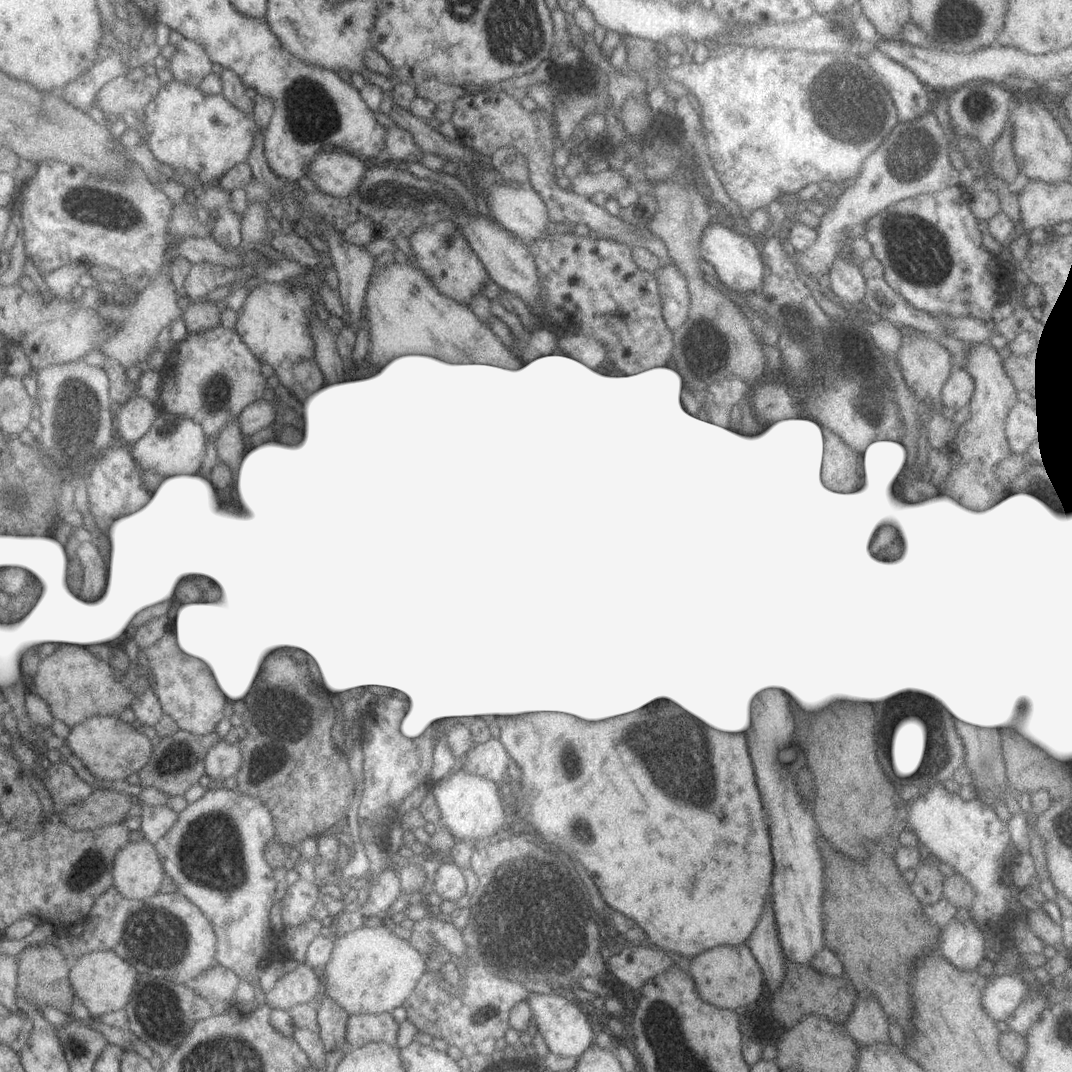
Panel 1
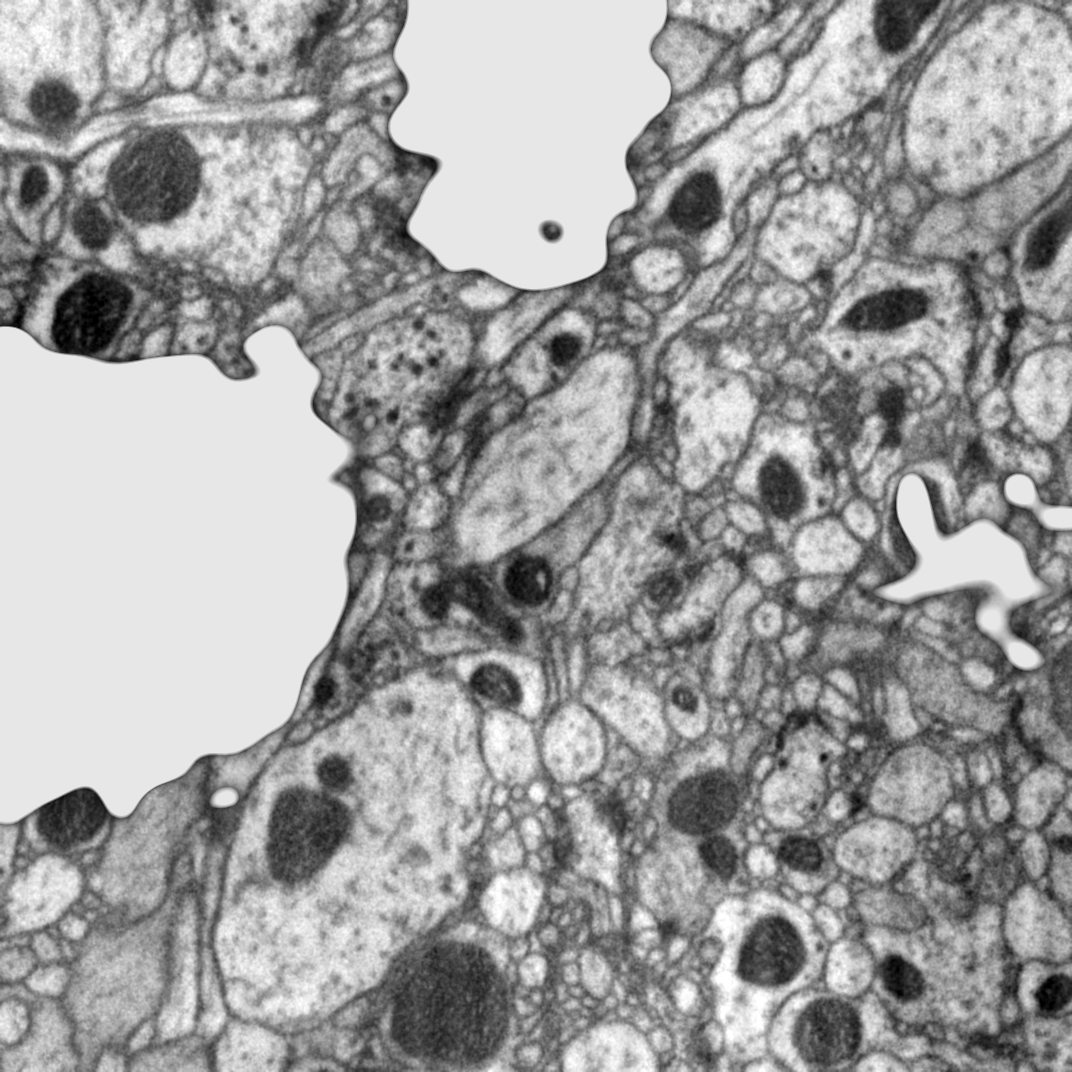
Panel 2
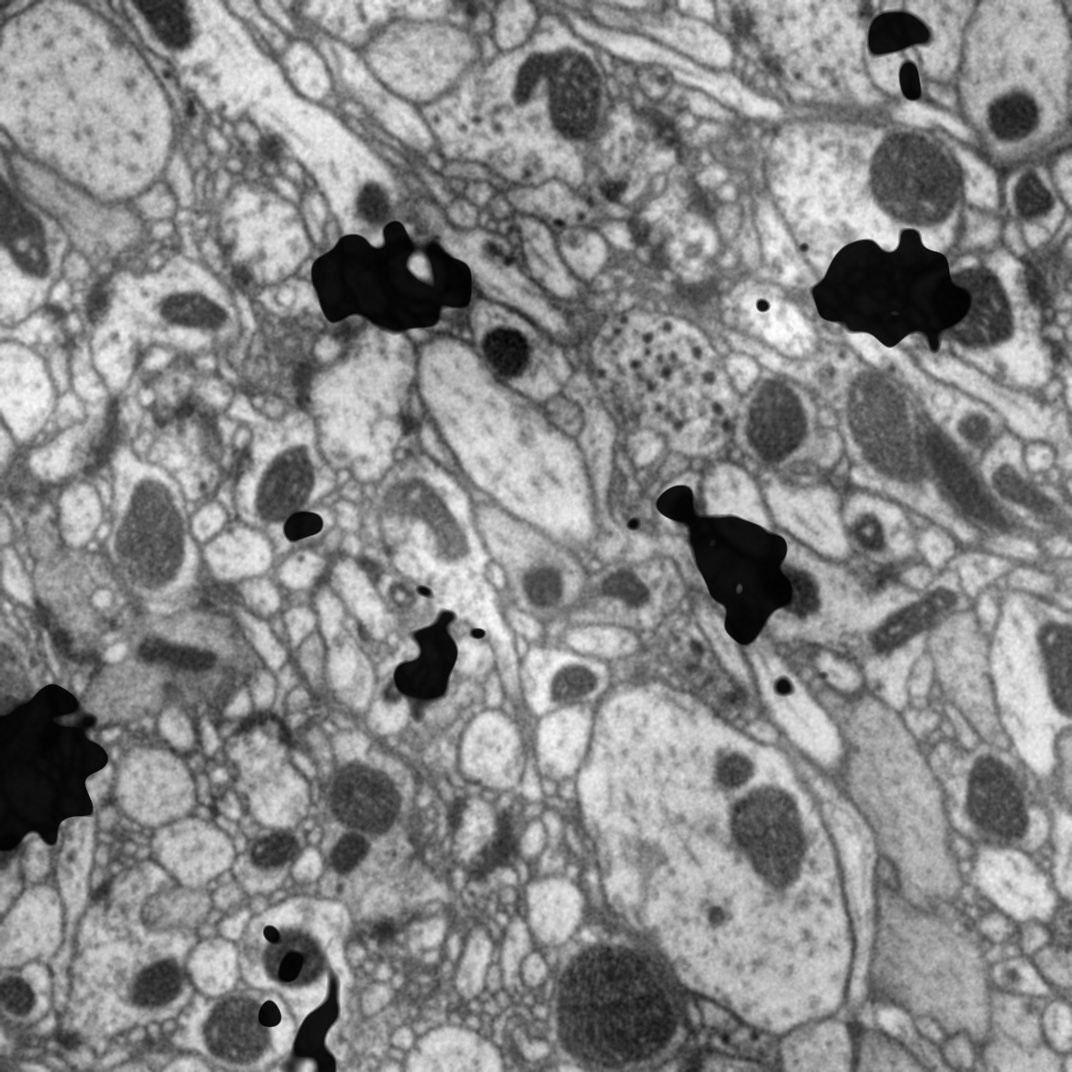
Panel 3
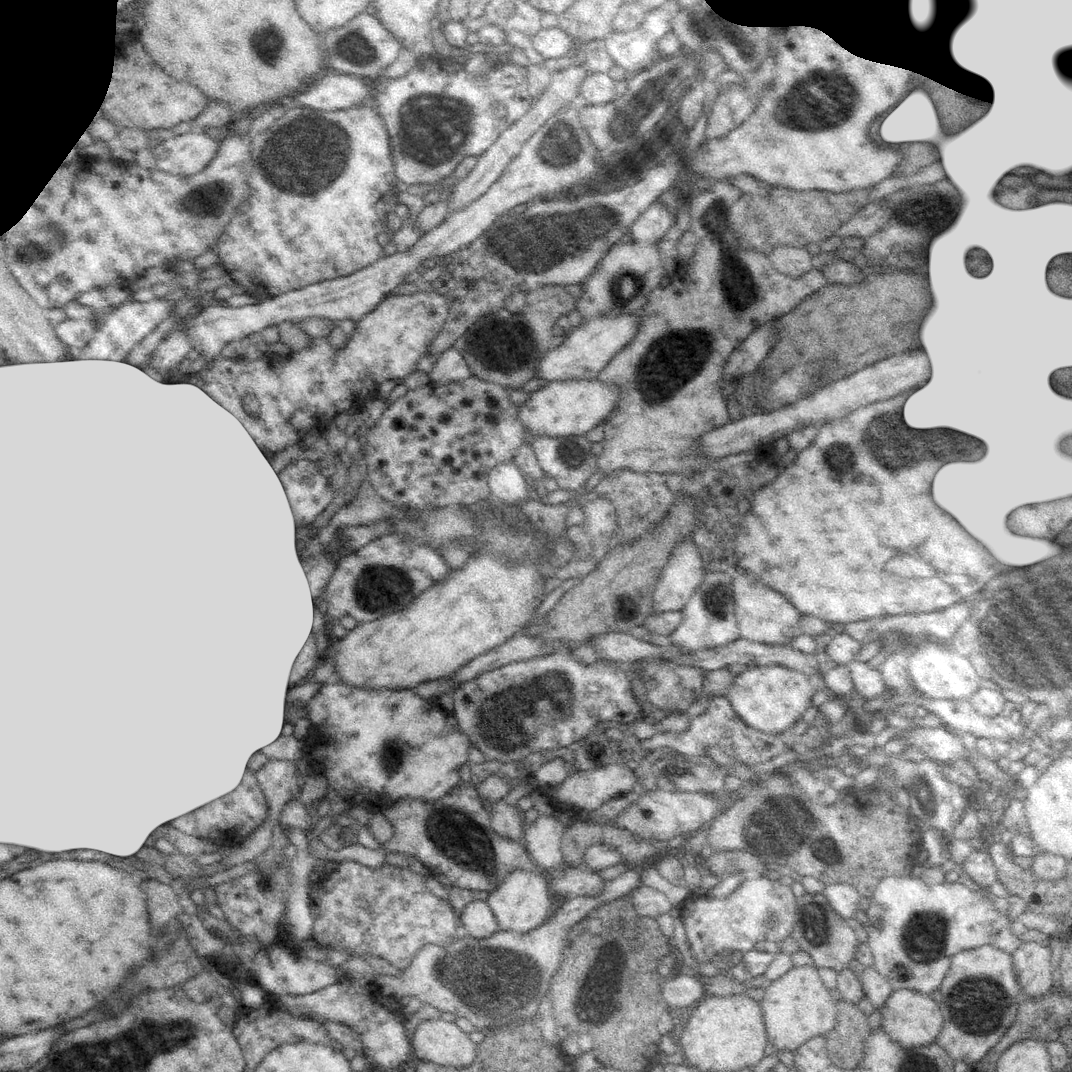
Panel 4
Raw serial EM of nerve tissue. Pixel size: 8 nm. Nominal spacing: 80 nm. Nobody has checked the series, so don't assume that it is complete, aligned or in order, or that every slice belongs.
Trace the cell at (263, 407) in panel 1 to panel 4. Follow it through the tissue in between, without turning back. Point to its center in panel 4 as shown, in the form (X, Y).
(506, 821)

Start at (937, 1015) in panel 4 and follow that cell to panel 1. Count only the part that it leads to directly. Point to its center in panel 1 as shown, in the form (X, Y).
(137, 873)

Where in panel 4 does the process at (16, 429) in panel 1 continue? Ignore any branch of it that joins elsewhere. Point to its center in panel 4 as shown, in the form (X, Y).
(440, 1041)

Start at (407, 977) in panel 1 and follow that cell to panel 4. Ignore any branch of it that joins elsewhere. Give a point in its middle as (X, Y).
(1070, 809)

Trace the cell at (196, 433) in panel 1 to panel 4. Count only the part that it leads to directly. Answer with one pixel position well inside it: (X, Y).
(520, 903)

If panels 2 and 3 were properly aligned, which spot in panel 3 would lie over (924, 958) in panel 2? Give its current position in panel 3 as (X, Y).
(147, 958)

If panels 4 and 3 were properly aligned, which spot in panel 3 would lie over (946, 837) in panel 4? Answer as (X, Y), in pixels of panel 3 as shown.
(389, 960)

